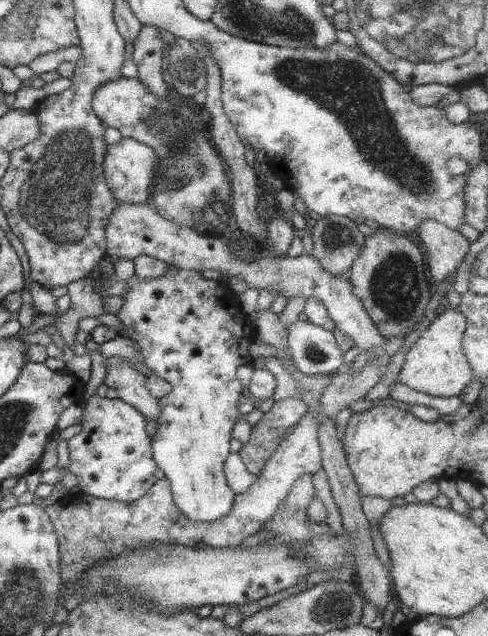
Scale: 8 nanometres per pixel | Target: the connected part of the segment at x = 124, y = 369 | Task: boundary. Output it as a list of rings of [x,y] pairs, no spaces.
[[[121,359],[106,360],[107,376],[103,380],[109,389],[115,389],[118,397],[134,406],[145,419],[159,421],[159,399],[153,397],[145,385],[145,376]]]

